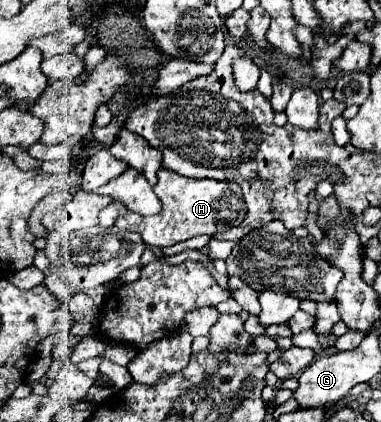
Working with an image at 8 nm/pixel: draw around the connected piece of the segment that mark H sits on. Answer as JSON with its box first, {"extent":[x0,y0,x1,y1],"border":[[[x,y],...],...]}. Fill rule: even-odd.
{"extent":[116,169,244,247],"border":[[[168,169],[158,171],[158,183],[154,185],[154,193],[162,201],[162,209],[154,217],[144,217],[138,213],[126,213],[116,219],[118,229],[130,229],[140,233],[144,243],[154,247],[174,245],[178,241],[186,241],[196,235],[214,235],[218,231],[226,231],[244,219],[244,199],[238,183],[232,181],[214,181],[214,179],[194,179],[184,177]]]}

